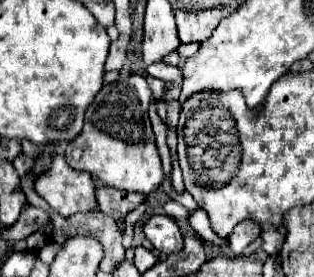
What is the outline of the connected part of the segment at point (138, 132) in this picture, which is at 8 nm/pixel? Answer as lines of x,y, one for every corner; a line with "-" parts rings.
142,75
122,77
104,85
86,109
82,131
64,151
66,163
72,169
88,171
108,187
142,193
156,191
164,179
164,171
148,119
150,95
150,87

